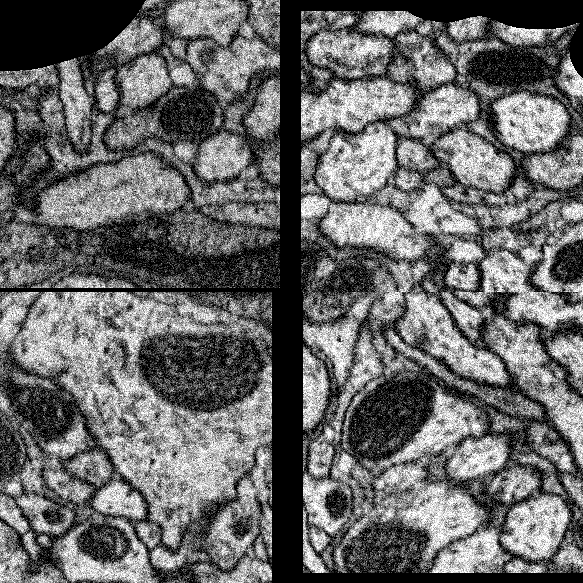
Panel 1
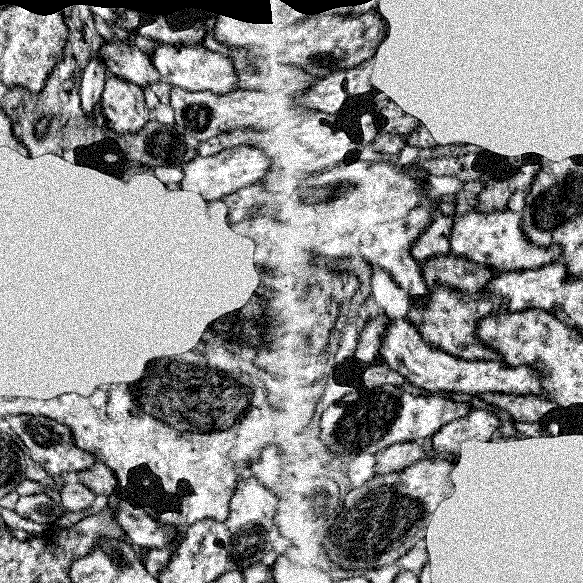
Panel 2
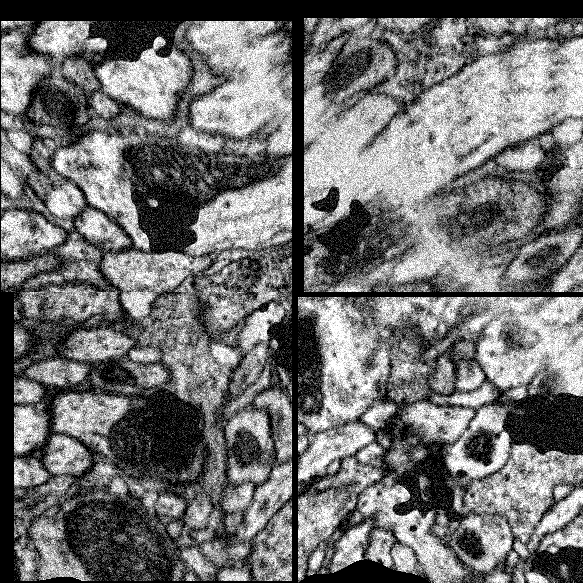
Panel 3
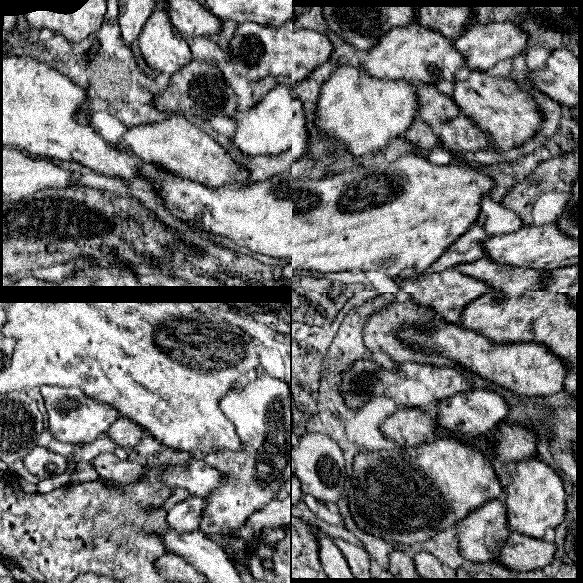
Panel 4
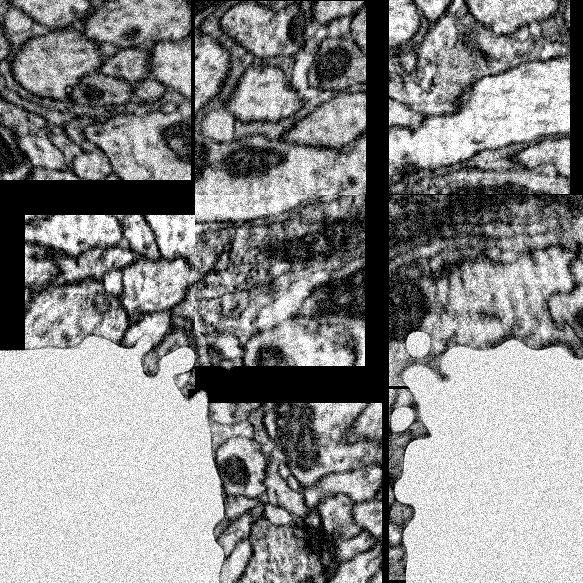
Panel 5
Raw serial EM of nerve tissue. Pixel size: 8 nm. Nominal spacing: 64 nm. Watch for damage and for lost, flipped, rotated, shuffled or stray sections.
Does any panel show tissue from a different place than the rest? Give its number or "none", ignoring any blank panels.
none

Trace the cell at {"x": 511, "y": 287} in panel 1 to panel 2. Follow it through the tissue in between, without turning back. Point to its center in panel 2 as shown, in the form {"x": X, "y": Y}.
{"x": 495, "y": 241}

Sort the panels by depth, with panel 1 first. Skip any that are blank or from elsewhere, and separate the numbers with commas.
1, 2, 4, 5, 3

